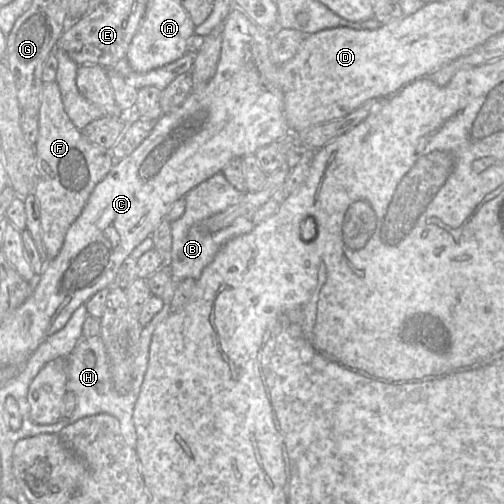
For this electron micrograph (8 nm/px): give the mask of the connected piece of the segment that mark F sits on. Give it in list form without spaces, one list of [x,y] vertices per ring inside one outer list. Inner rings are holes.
[[[55,81],[44,83],[40,96],[38,137],[33,144],[38,181],[31,194],[38,206],[41,240],[50,258],[55,257],[69,227],[78,218],[97,184],[112,170],[117,159],[108,149],[91,143],[65,112]]]

